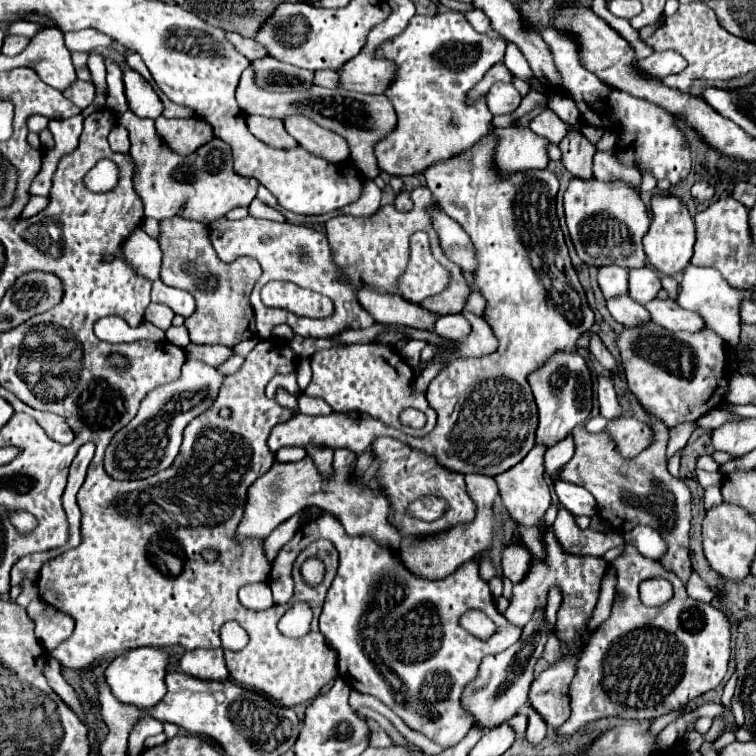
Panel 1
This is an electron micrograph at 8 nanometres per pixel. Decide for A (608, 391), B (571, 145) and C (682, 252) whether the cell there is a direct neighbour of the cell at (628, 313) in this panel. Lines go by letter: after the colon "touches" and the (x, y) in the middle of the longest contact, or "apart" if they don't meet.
A: apart
B: apart
C: apart

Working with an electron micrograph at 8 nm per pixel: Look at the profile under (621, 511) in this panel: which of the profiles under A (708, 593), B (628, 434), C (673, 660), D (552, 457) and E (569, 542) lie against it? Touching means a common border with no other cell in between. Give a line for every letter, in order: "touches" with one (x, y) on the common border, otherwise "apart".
A: touches (689, 577)
B: touches (635, 455)
C: touches (673, 572)
D: touches (570, 458)
E: touches (615, 530)

